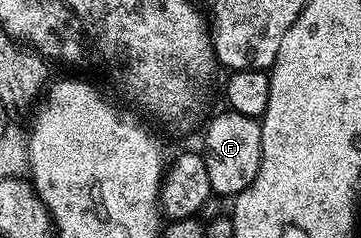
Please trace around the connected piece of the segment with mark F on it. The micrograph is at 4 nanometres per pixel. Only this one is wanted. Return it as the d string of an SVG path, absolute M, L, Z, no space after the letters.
M224 111L218 117L210 116L205 129L205 149L203 156L207 165L208 178L212 192L218 197L232 199L251 184L255 175L259 175L263 139L261 123L258 118L239 115L232 111Z

